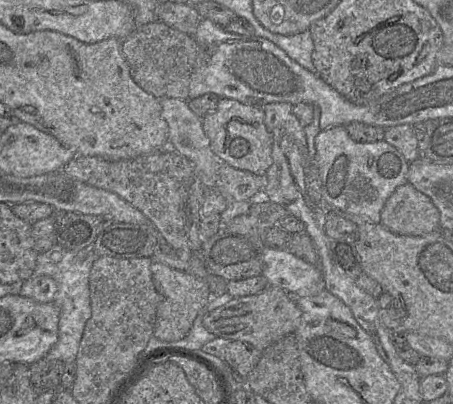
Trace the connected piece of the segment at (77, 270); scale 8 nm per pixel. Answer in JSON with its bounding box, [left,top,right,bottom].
[32,245,97,362]

